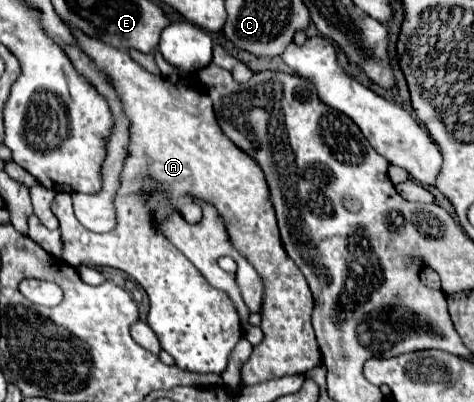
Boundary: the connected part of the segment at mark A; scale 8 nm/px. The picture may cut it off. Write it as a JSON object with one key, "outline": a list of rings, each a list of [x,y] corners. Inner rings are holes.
{"outline":[[[76,29],[76,39],[86,51],[90,59],[110,77],[114,83],[114,89],[118,91],[122,99],[122,107],[130,119],[130,155],[126,159],[124,171],[122,171],[122,185],[116,193],[116,211],[118,211],[118,225],[110,233],[92,233],[80,225],[73,209],[70,193],[58,192],[52,211],[60,221],[60,231],[64,237],[64,255],[62,259],[70,263],[72,267],[78,267],[82,263],[96,263],[96,265],[108,265],[126,271],[132,275],[148,293],[150,297],[150,313],[148,313],[148,325],[154,329],[154,333],[160,339],[160,345],[164,351],[168,351],[180,369],[196,371],[196,373],[222,373],[228,365],[228,357],[242,337],[242,327],[238,313],[230,301],[230,297],[214,287],[208,285],[202,273],[168,241],[162,233],[158,233],[152,225],[152,219],[160,221],[168,213],[172,213],[178,207],[178,199],[184,195],[196,195],[220,211],[220,215],[226,221],[230,241],[236,245],[236,249],[256,267],[264,281],[264,303],[262,303],[262,331],[264,339],[260,345],[254,347],[252,357],[242,367],[242,381],[244,385],[254,385],[260,381],[268,381],[270,377],[284,377],[284,375],[296,375],[296,373],[308,373],[316,365],[320,365],[320,349],[314,337],[314,329],[310,323],[314,299],[310,293],[310,287],[302,275],[302,271],[294,265],[294,261],[286,255],[280,231],[270,201],[270,191],[266,183],[266,175],[250,155],[242,153],[226,135],[222,135],[222,129],[218,127],[218,121],[214,119],[214,109],[210,103],[210,97],[198,89],[192,89],[184,83],[170,83],[164,77],[156,77],[148,73],[144,67],[134,63],[126,51],[114,49],[112,45],[106,45],[98,39],[90,39],[86,35],[80,35]]]}

